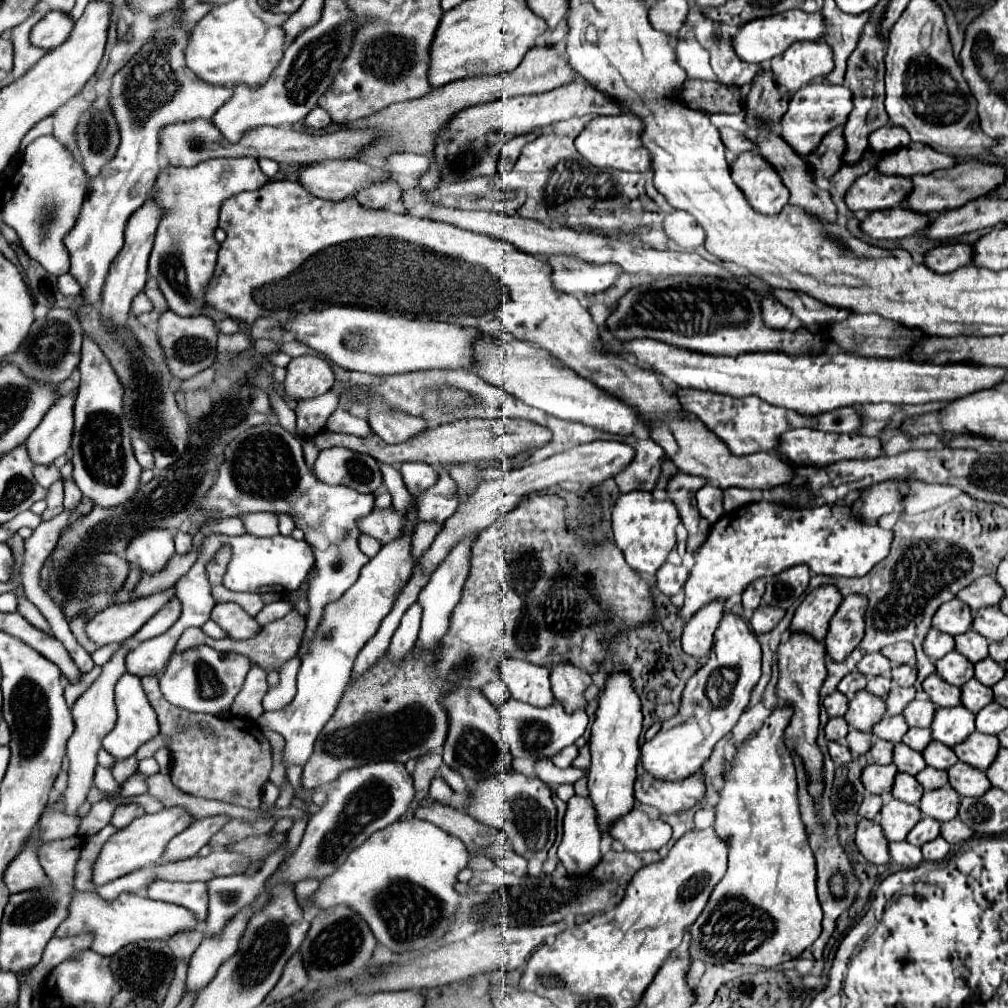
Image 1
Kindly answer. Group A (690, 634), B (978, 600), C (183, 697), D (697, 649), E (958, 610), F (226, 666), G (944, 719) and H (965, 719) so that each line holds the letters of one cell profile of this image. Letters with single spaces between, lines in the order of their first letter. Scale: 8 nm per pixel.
A D
B
C F
E
G H

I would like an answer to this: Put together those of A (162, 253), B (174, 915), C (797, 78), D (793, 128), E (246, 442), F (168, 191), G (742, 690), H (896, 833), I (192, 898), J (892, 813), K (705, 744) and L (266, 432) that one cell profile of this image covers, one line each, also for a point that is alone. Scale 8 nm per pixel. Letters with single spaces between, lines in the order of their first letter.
A F
B
C
D
E L
G K
H J
I

